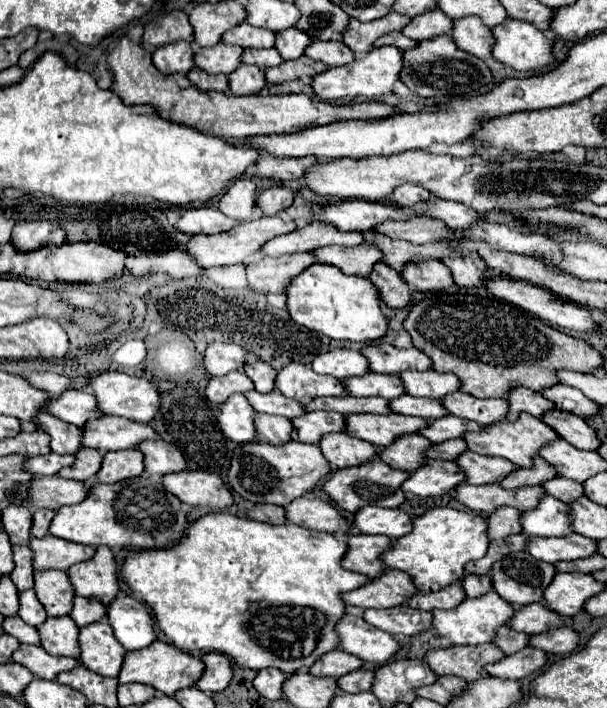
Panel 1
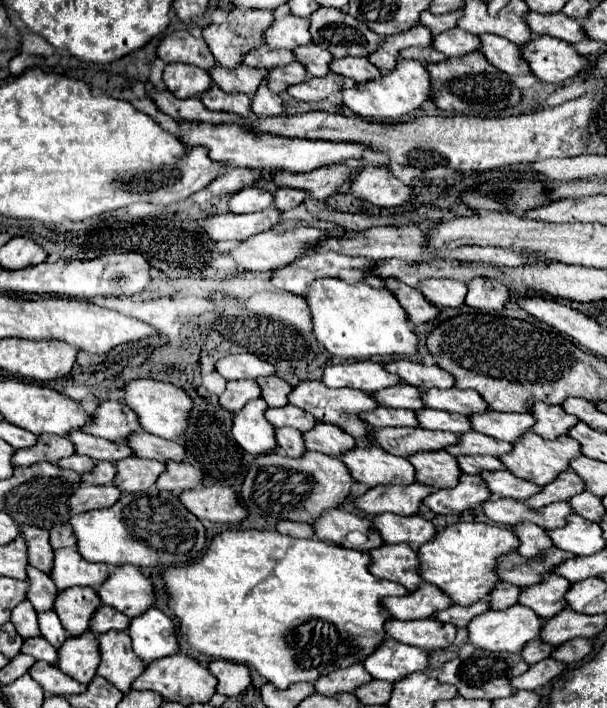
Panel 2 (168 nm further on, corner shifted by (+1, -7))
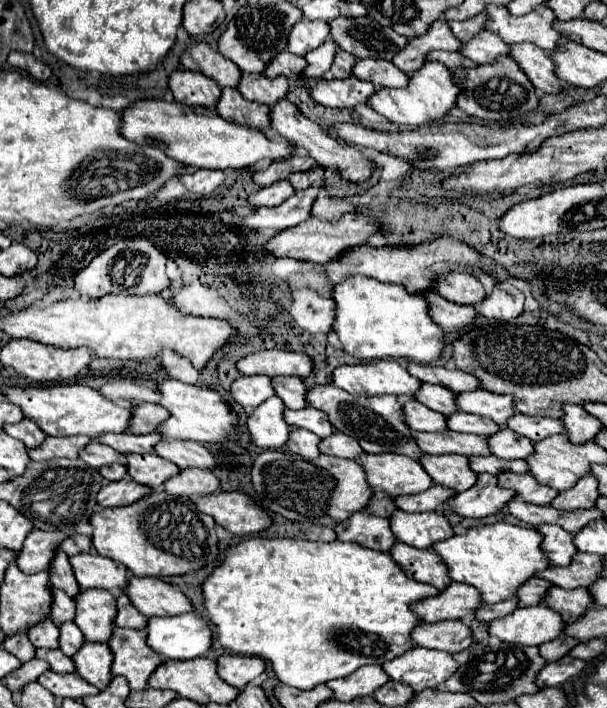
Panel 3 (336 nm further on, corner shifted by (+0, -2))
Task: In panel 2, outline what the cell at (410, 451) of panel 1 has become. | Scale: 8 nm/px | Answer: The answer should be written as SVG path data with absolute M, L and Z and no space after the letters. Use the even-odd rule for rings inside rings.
M444 450L434 452L416 452L416 456L410 456L408 462L416 470L418 482L442 482L442 484L428 484L430 488L452 488L452 484L458 484L460 468L454 456L450 456Z

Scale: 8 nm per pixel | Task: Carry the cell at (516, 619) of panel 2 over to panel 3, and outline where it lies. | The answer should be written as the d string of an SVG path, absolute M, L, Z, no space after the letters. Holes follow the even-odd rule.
M545 605L523 607L507 619L495 619L489 623L489 633L505 643L515 645L543 645L563 635L565 621L557 611Z

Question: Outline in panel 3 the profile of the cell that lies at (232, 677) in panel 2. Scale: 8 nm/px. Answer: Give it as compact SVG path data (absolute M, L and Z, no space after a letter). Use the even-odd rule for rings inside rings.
M221 655L217 663L219 663L219 677L225 683L239 689L265 671L265 661L251 655Z

